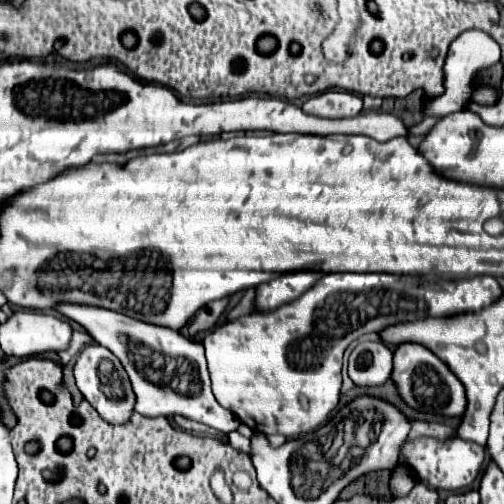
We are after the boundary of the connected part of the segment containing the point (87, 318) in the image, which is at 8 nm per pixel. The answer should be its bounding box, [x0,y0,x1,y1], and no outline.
[54,302,240,432]

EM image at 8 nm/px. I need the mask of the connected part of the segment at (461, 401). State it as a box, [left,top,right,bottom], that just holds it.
[392,342,466,416]

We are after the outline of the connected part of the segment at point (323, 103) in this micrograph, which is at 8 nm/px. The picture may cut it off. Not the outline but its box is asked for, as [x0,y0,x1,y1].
[302,92,362,118]

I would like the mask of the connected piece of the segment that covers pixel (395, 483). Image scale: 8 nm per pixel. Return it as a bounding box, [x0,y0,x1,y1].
[390,466,418,496]

